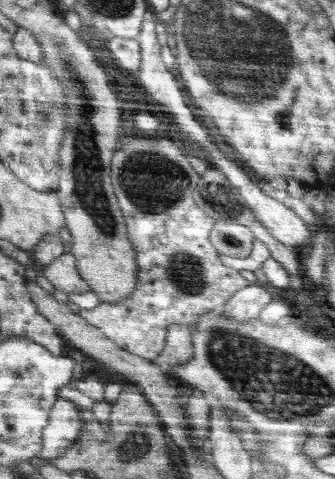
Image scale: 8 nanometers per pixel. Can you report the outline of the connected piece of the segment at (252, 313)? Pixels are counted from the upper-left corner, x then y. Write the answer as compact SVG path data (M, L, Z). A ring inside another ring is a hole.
M251 283L219 310L223 312L223 315L229 316L229 319L235 319L236 322L246 322L257 319L261 310L271 301L272 297L269 296L266 288Z

